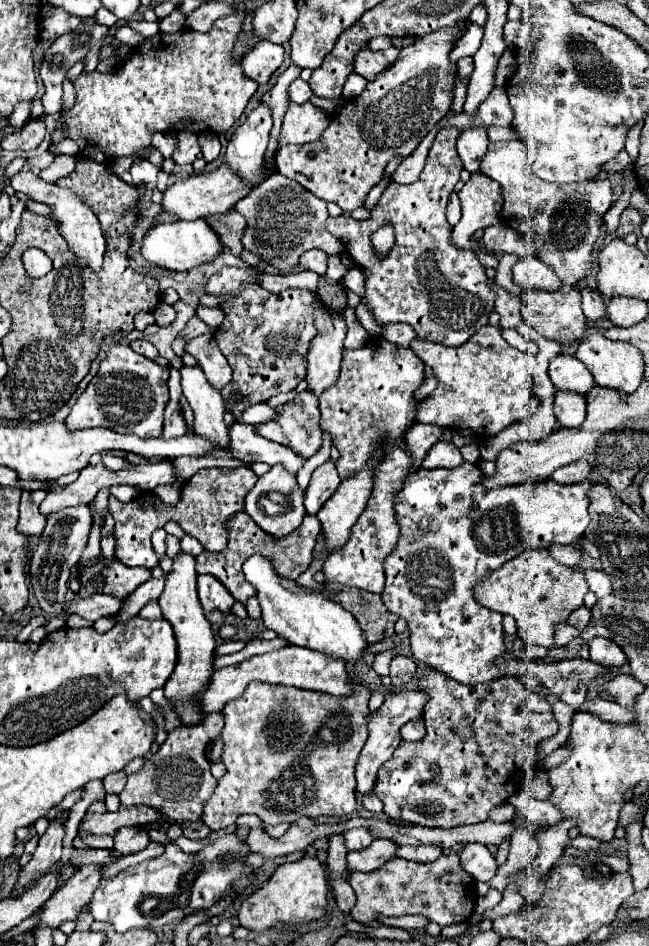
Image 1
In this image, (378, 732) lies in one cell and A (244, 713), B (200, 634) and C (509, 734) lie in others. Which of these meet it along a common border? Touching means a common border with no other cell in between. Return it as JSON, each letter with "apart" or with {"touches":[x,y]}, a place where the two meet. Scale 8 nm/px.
{"A":{"touches":[360,751]},"B":"apart","C":{"touches":[382,765]}}

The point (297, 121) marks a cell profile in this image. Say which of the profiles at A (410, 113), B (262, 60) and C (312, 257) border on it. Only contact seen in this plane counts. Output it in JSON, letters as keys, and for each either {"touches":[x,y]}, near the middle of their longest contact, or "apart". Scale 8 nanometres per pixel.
{"A":{"touches":[312,141]},"B":"apart","C":"apart"}

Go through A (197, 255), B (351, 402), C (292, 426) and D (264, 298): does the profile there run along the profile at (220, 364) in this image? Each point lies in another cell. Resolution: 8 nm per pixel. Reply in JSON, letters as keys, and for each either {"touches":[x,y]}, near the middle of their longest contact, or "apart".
{"A":"apart","B":"apart","C":"apart","D":{"touches":[226,360]}}

